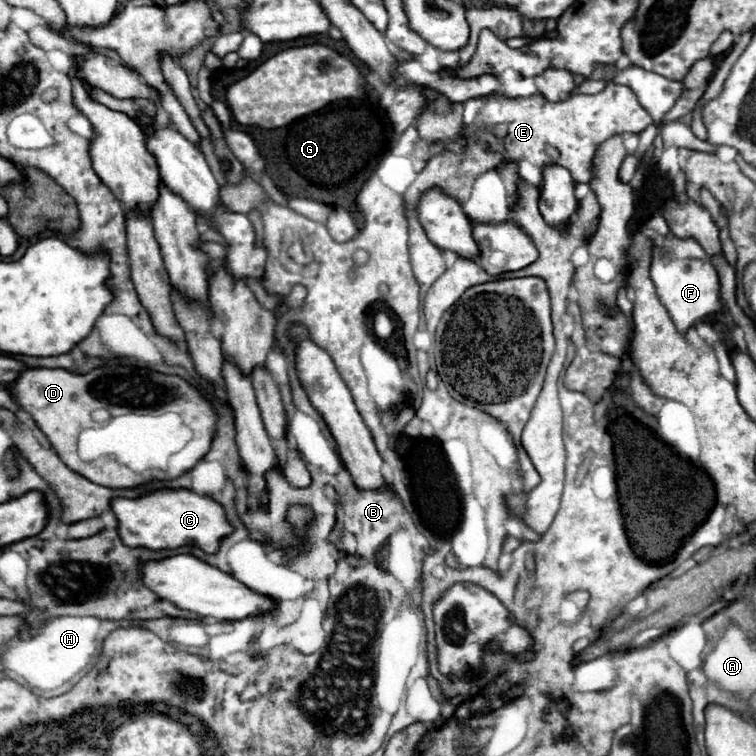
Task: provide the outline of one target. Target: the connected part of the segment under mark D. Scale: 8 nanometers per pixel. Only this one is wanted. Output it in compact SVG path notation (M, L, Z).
M133 365L99 367L85 375L69 373L65 369L27 369L27 373L19 377L19 381L11 383L11 393L15 393L15 403L21 409L25 409L31 415L31 419L39 425L39 429L45 433L45 437L49 439L59 459L75 473L105 487L137 487L159 475L153 469L145 473L135 473L129 467L121 465L111 455L99 457L93 461L83 461L77 453L77 437L83 429L95 427L91 417L93 411L107 409L111 417L127 415L127 413L139 413L139 415L161 415L165 411L177 413L183 419L183 423L191 429L193 437L185 447L185 451L173 453L175 477L189 471L209 451L211 437L215 431L215 419L217 419L217 413L211 407L211 403L203 399L181 377L161 375L161 373L155 373L143 367L133 367Z

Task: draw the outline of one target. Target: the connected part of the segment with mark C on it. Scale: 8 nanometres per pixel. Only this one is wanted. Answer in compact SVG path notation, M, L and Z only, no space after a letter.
M155 489L137 499L117 497L111 501L111 511L119 521L117 531L127 547L147 547L159 551L197 545L205 553L215 553L221 539L233 531L225 519L223 507L217 501L189 489Z

